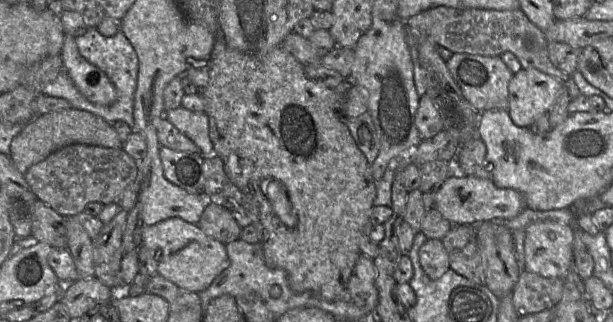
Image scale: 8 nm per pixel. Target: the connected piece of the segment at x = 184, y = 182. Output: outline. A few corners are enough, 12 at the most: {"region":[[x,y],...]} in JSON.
{"region":[[160,148],[168,181],[194,194],[205,188],[205,157]]}

